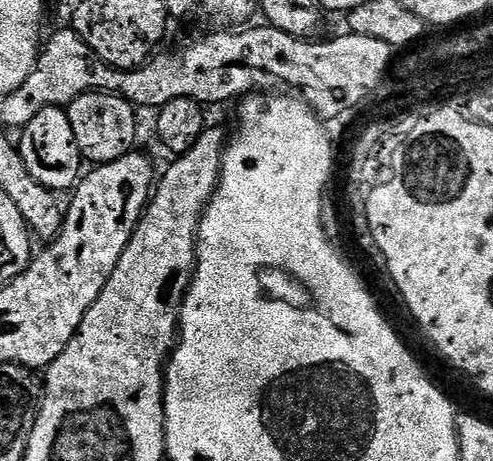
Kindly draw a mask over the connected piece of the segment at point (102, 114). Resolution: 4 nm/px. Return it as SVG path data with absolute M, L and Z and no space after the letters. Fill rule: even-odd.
M85 93L71 105L65 106L68 123L72 123L72 135L80 147L83 158L95 166L107 165L131 152L138 141L138 117L135 106L114 93Z

